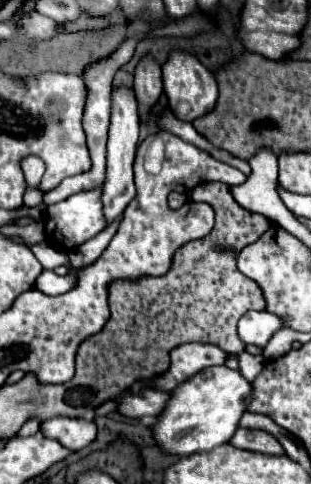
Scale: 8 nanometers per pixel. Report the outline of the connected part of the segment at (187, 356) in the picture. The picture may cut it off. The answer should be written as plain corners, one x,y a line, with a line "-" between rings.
188,343
176,347
172,351
172,365
166,375
158,377
158,385
150,385
154,389
170,391
178,385
178,381
190,379
192,373
198,373
212,365
224,365
228,353
216,345
202,345
202,343

